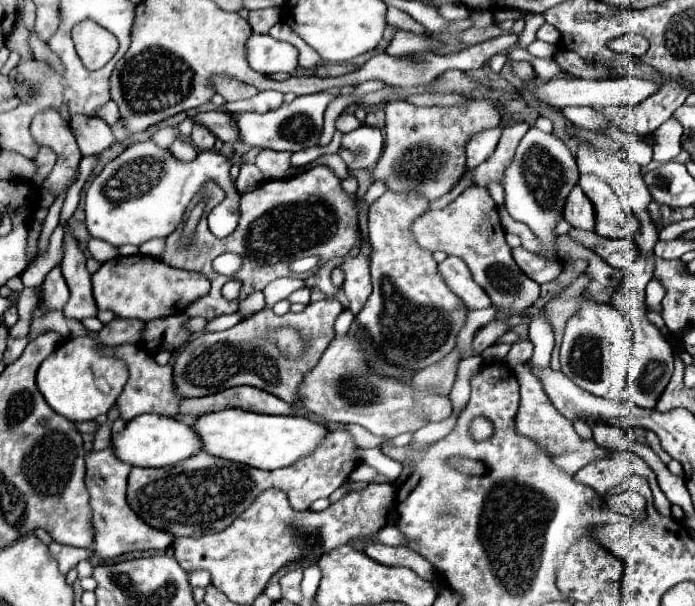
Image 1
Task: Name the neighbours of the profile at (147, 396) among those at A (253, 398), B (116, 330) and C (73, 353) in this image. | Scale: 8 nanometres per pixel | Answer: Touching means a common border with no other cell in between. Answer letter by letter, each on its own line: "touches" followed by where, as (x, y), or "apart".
A: touches (180, 405)
B: touches (117, 344)
C: touches (116, 358)

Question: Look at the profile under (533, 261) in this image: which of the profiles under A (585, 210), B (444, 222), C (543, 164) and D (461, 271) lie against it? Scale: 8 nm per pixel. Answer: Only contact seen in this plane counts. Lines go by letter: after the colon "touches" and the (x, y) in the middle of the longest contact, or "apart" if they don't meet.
A: apart
B: touches (522, 270)
C: touches (547, 260)
D: apart

